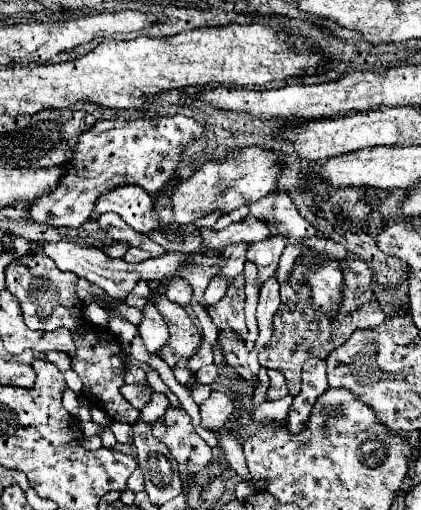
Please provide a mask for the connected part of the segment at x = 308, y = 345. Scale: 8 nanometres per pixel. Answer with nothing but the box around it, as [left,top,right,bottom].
[257,257,385,395]

